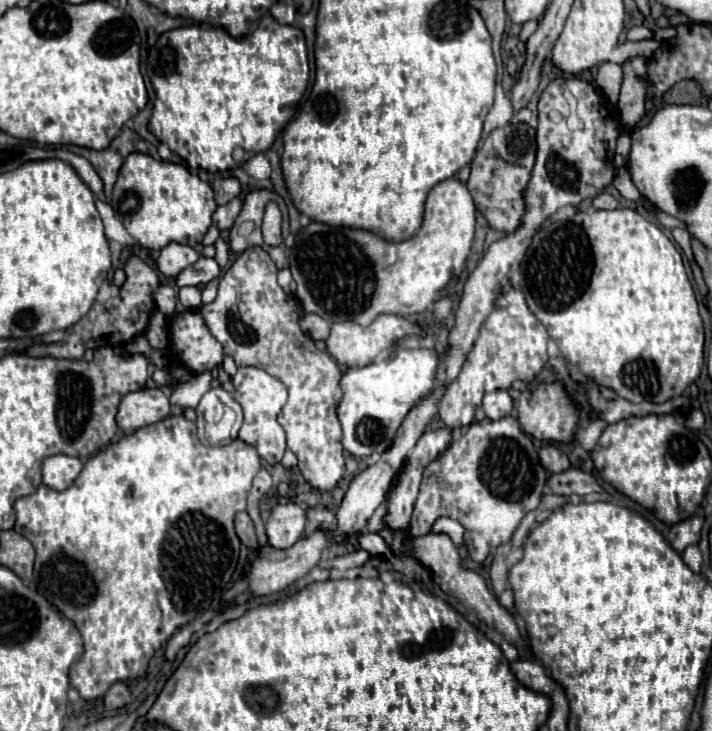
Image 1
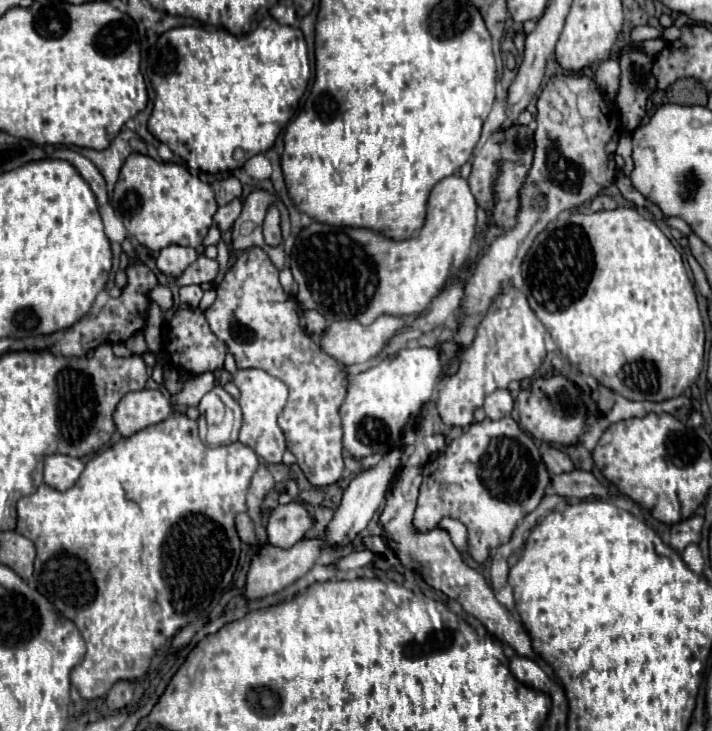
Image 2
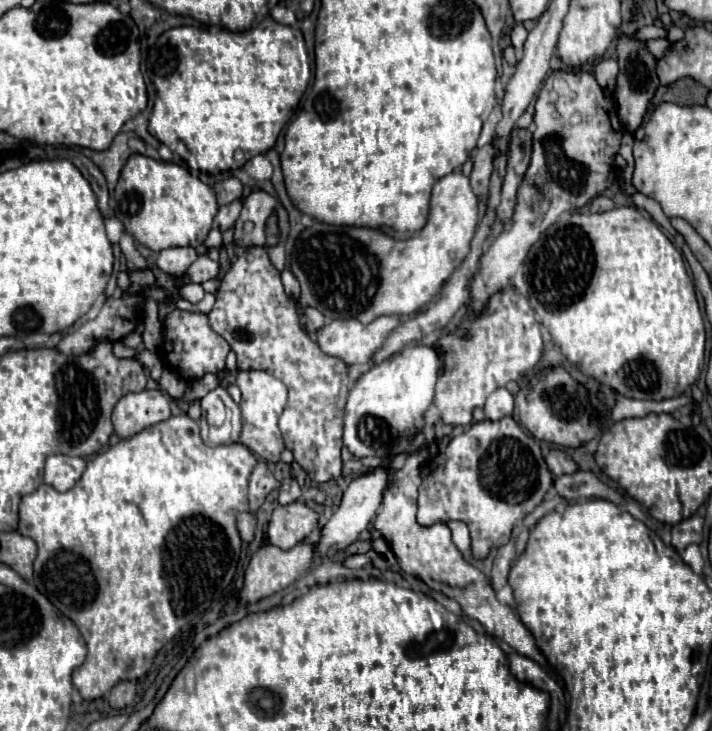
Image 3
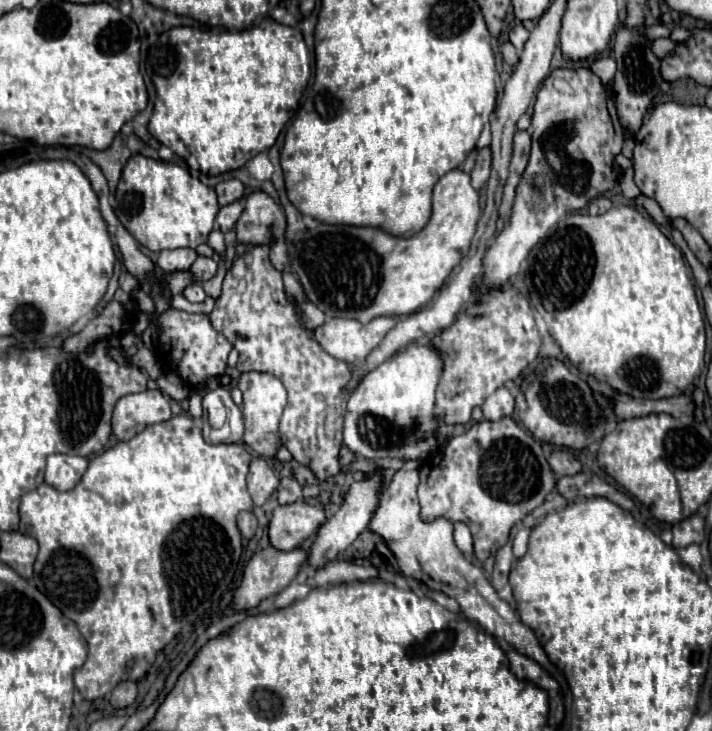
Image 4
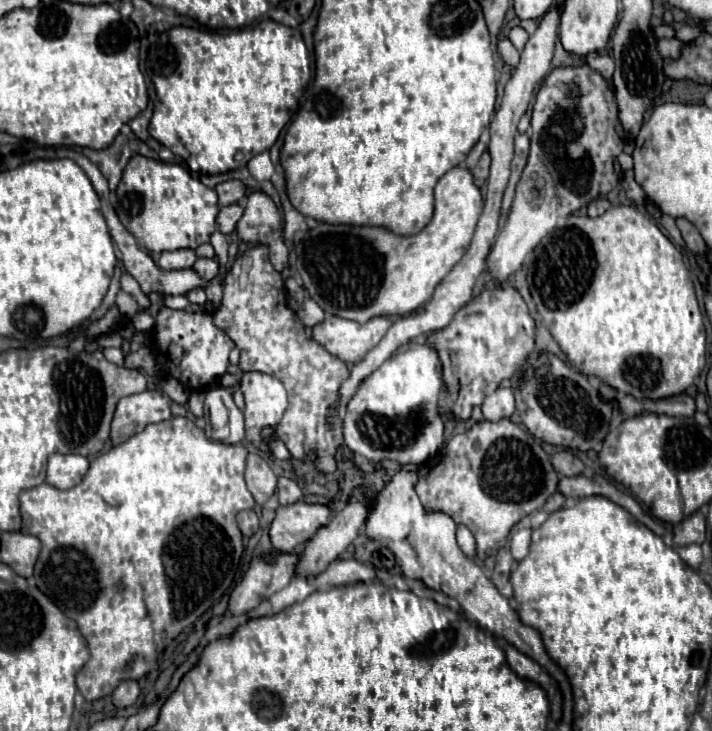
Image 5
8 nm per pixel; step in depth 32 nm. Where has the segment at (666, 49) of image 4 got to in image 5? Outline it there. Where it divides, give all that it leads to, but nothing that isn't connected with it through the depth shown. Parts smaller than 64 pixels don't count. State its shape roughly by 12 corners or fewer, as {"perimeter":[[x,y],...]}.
{"perimeter":[[660,38],[656,50],[662,58],[678,58],[682,42]]}

